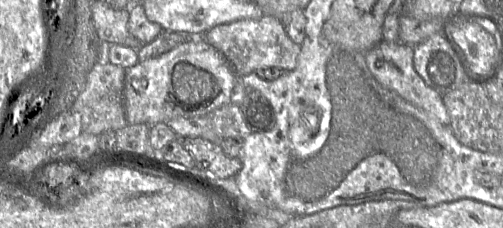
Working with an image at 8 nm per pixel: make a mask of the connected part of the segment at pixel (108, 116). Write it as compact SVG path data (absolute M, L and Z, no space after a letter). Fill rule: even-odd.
M100 42L98 60L88 75L82 92L72 105L73 112L81 116L82 132L99 136L106 131L118 131L128 123L124 111L124 81L126 70L109 62L111 44Z

